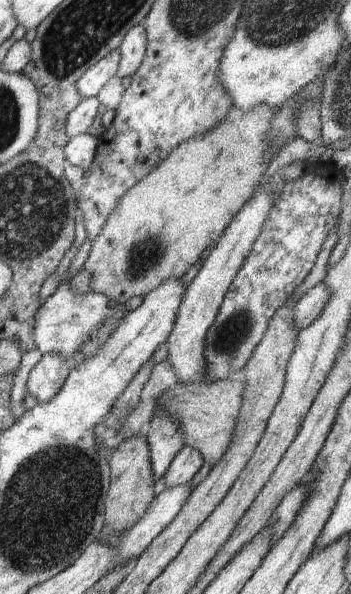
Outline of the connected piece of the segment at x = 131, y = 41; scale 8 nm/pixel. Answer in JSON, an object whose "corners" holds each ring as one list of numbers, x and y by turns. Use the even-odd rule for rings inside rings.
{"corners":[[143,24,135,25,123,39,120,51,120,63,116,77,132,77,142,65,146,55,147,37]]}

